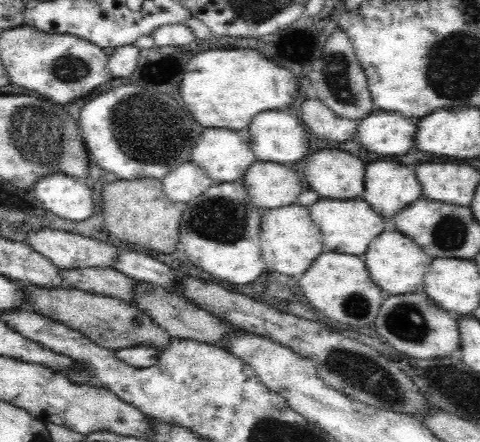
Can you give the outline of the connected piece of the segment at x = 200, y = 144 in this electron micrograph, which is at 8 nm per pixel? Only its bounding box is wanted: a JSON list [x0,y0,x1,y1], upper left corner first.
[192,129,256,183]

